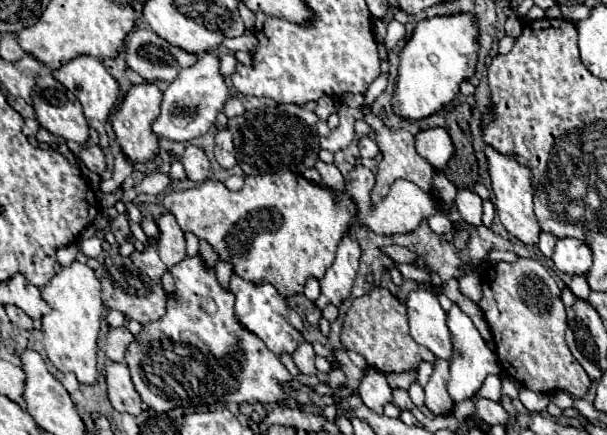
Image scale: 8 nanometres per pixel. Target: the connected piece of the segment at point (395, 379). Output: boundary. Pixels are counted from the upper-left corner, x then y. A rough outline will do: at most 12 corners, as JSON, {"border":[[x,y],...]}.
{"border":[[416,372],[388,374],[390,388],[408,390],[416,380]]}

